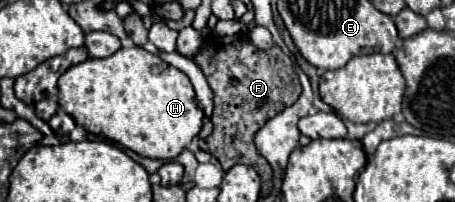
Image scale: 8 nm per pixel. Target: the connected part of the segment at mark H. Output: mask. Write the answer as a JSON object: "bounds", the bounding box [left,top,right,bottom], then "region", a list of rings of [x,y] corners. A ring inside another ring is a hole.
{"bounds":[58,47,204,161],"region":[[[144,47],[118,49],[106,59],[86,59],[58,79],[60,107],[88,133],[120,143],[138,155],[170,161],[200,133],[204,113],[198,109],[190,79]]]}

